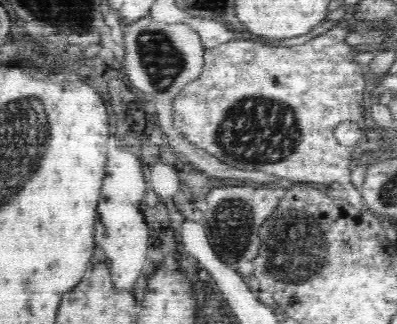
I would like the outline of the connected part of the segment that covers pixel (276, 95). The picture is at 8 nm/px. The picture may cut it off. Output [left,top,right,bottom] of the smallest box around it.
[171,26,365,210]

